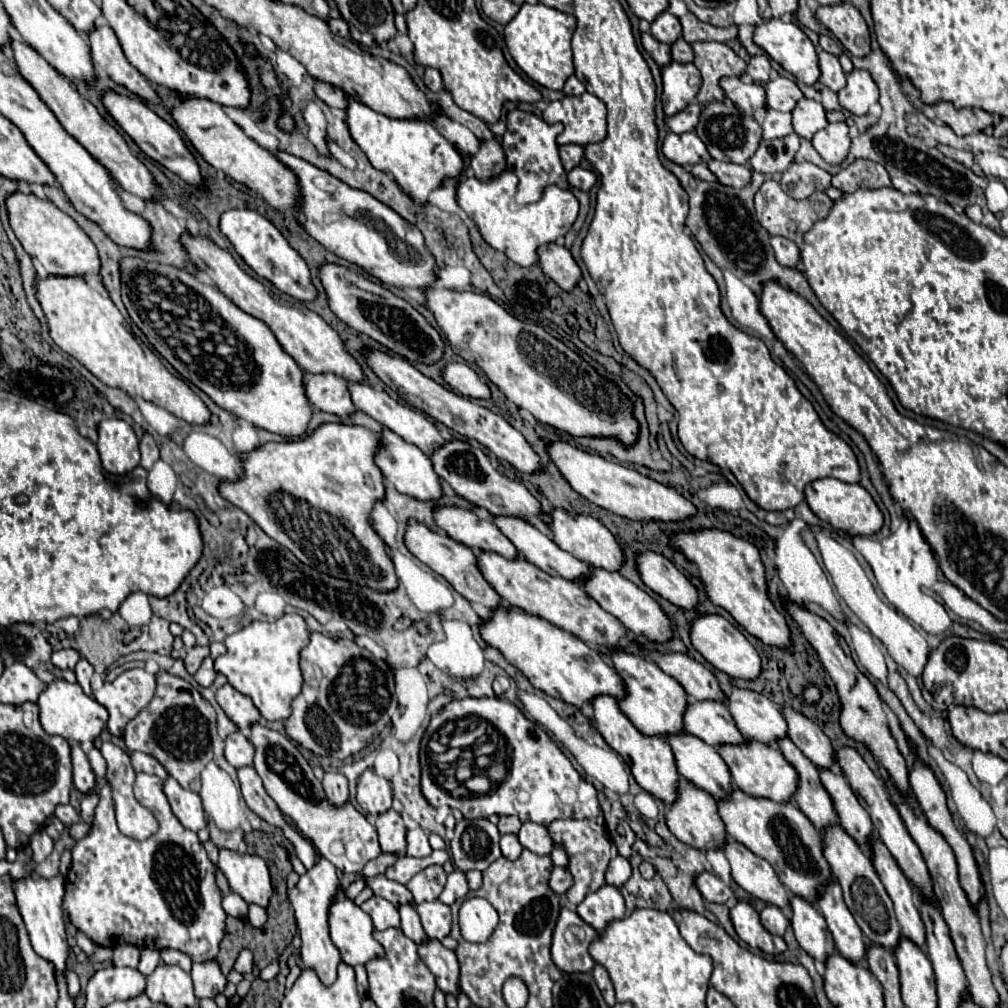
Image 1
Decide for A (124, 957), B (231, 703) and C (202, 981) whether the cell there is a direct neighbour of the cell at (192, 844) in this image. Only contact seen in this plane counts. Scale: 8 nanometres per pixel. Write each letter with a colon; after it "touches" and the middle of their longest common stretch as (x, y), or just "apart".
A: touches (127, 943)
B: apart
C: touches (203, 960)

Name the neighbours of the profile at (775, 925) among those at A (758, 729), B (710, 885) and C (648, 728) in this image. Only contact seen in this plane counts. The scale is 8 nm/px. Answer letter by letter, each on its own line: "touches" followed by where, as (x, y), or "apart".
A: apart
B: apart
C: apart

